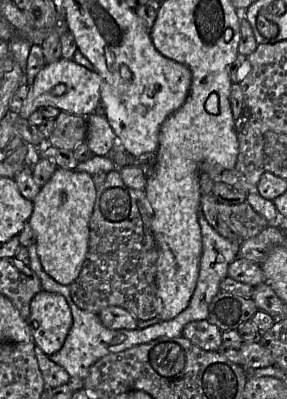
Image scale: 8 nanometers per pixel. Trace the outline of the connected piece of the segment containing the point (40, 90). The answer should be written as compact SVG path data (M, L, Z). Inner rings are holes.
M61 58L55 62L47 63L35 76L19 115L23 119L29 119L29 116L39 110L41 106L53 105L69 114L87 117L94 114L95 108L101 102L101 83L102 78L97 72L87 69L74 60ZM58 85L63 87L63 92L60 95L53 95L51 91Z

